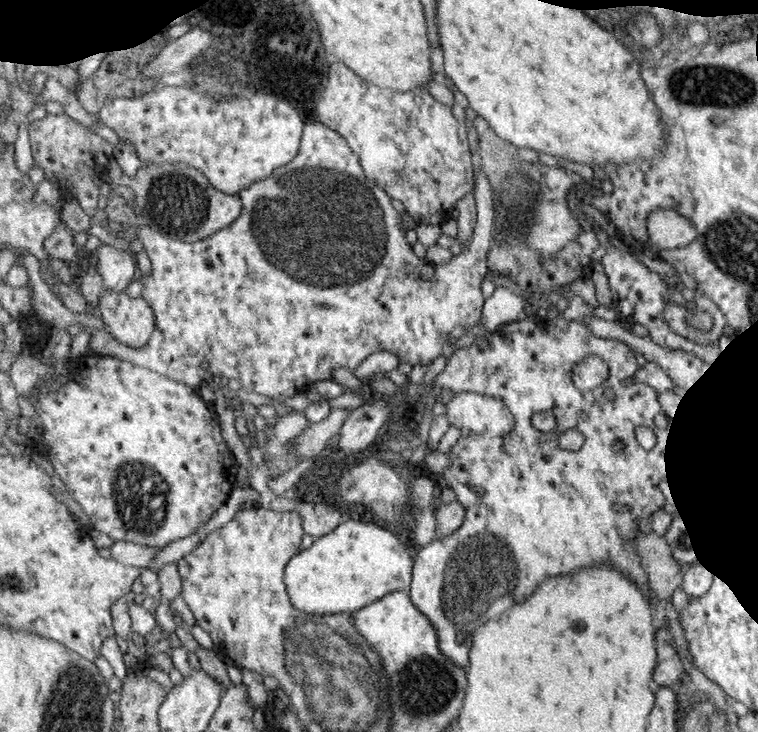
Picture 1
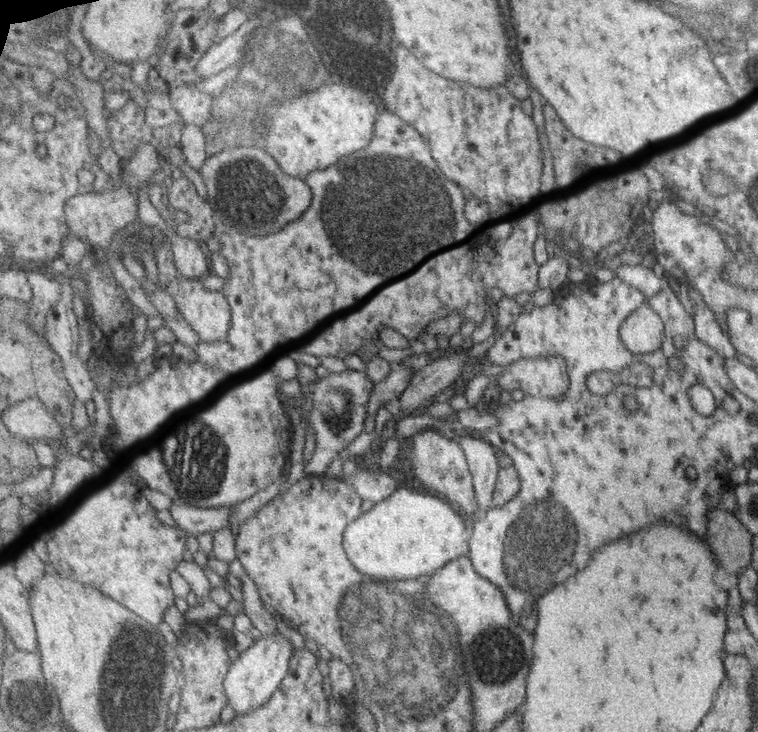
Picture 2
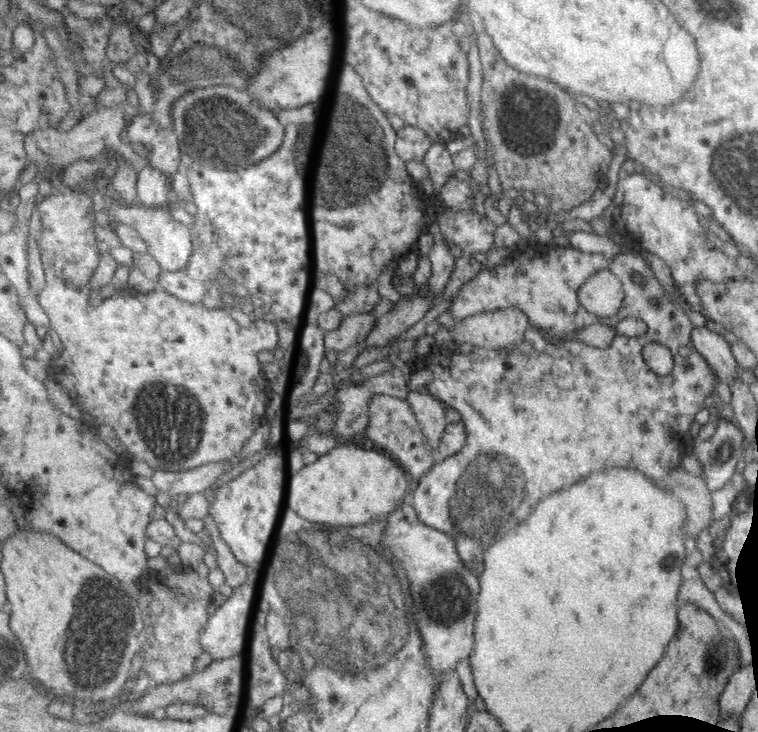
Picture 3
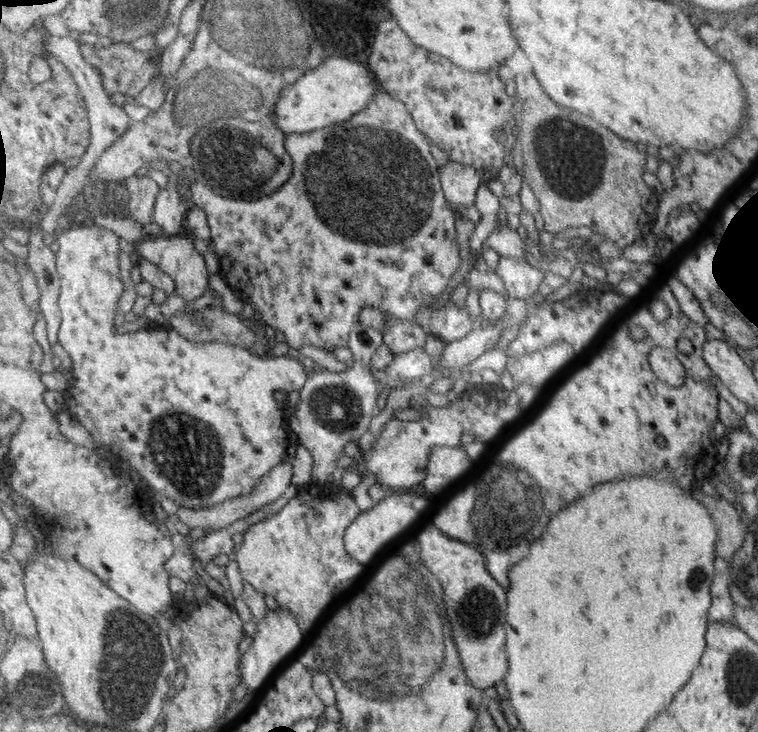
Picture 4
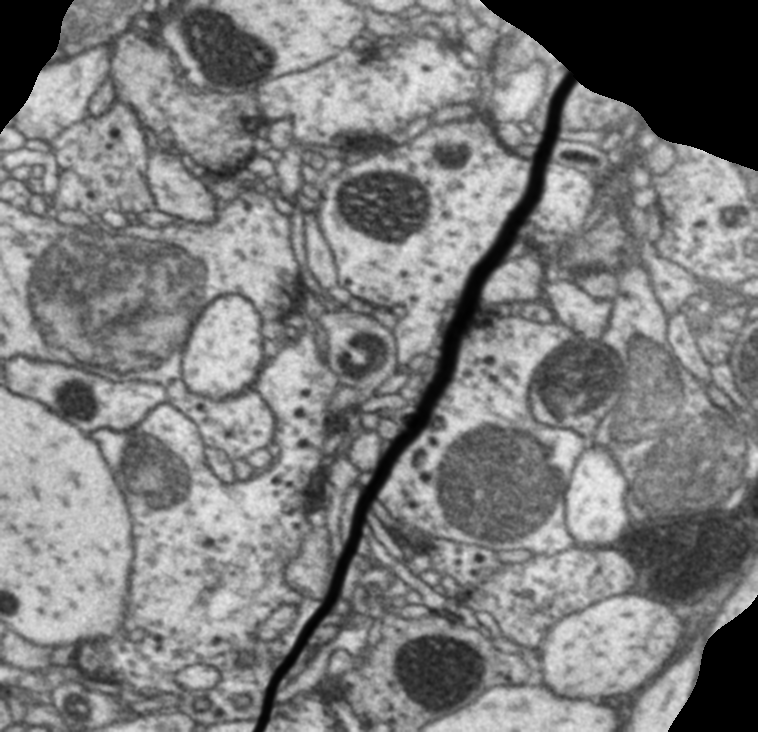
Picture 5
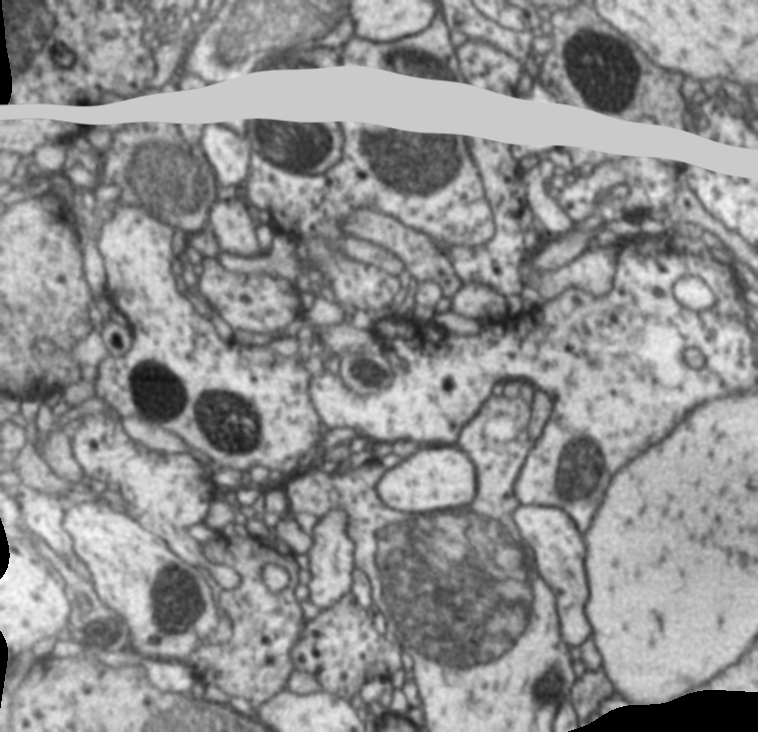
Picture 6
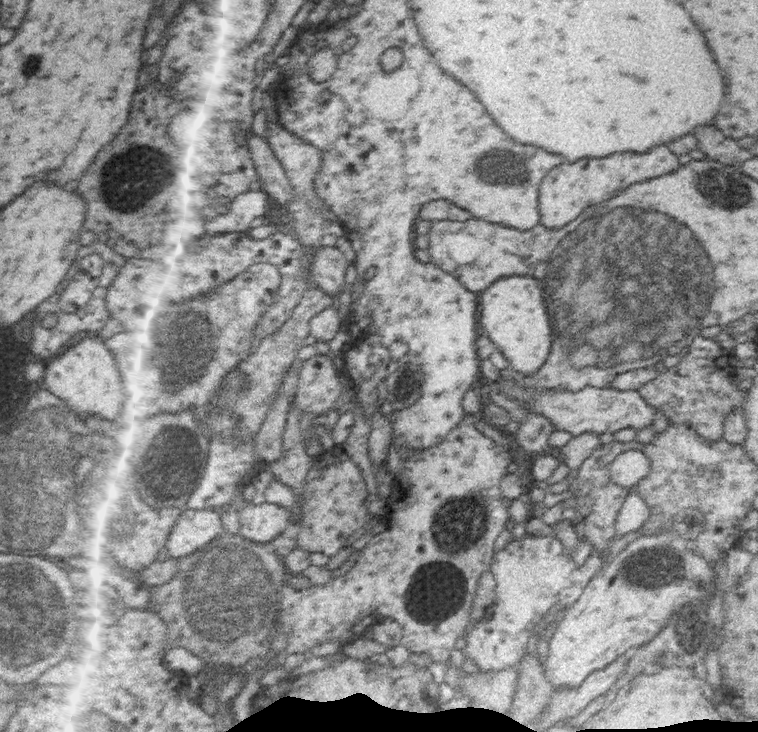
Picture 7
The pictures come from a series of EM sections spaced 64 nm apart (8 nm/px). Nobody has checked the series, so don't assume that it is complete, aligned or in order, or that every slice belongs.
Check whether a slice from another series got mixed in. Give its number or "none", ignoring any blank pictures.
none

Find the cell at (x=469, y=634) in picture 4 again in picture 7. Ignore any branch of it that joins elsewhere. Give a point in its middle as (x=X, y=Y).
(x=570, y=185)

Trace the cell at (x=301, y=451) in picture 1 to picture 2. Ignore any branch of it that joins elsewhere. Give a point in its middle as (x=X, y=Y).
(x=399, y=381)

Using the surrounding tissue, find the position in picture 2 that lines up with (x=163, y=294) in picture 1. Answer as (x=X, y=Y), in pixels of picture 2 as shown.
(x=235, y=289)

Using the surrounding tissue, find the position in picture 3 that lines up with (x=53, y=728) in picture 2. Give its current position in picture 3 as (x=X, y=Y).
(x=15, y=685)

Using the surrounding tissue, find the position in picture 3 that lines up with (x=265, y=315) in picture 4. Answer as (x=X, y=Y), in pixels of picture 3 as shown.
(x=249, y=283)

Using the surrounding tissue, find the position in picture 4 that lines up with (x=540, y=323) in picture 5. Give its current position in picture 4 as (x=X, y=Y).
(x=207, y=218)

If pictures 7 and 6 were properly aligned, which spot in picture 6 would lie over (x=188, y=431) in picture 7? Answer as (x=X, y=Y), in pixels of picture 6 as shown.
(x=330, y=156)

